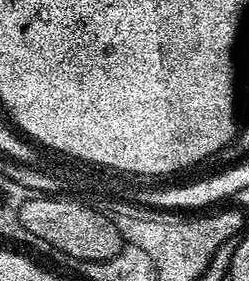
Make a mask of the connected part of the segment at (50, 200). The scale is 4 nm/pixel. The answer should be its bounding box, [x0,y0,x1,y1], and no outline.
[20,196,125,261]

